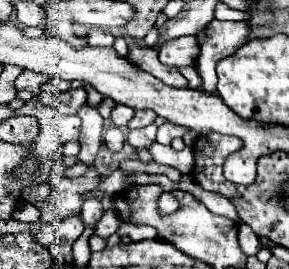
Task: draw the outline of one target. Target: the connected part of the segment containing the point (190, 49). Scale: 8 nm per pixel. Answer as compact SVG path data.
M181 36L181 38L175 38L175 40L163 42L157 48L157 52L159 52L159 60L165 66L183 68L183 66L193 66L193 62L199 54L199 46L197 46L195 36Z

